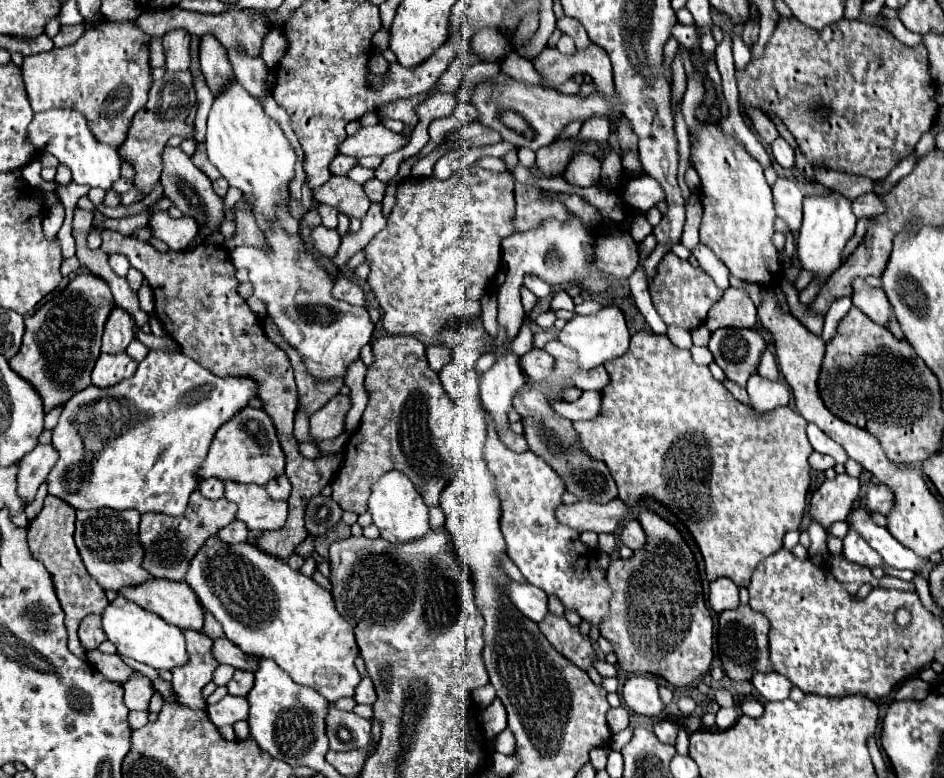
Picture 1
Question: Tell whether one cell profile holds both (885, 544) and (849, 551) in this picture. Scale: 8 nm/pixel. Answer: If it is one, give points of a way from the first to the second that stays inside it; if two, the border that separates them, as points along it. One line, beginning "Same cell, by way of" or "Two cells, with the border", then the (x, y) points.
Two cells, with the border (850, 526), (854, 527), (855, 531), (858, 531), (859, 535), (878, 552), (888, 568)

